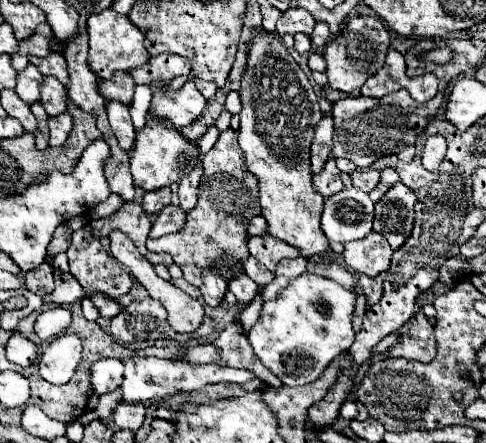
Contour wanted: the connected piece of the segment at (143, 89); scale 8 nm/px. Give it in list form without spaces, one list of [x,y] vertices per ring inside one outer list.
[[[136,86],[136,94],[132,100],[132,116],[136,122],[136,128],[140,130],[146,124],[146,116],[148,116],[148,108],[150,108],[150,98],[152,98],[152,90],[150,86]]]

